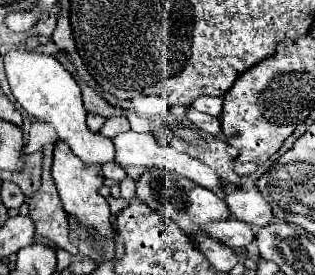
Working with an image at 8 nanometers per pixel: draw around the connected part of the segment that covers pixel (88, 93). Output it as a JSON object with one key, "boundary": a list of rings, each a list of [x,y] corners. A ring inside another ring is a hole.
{"boundary":[[[73,74],[75,76],[75,80],[79,80],[79,86],[81,86],[81,90],[83,90],[83,106],[85,106],[85,110],[87,112],[97,112],[97,114],[101,114],[103,118],[111,118],[111,116],[127,116],[125,114],[125,110],[121,110],[121,108],[115,108],[115,106],[111,106],[109,102],[105,102],[93,88],[89,88],[77,74]]]}

